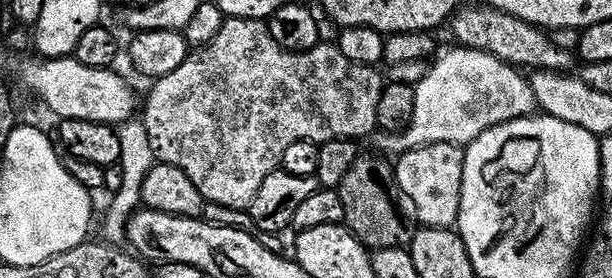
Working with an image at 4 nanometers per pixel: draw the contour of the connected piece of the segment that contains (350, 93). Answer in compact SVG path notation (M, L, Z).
M226 17L223 27L219 27L219 31L216 33L215 39L211 39L211 43L196 46L185 56L183 63L179 63L179 67L175 67L175 71L167 71L167 75L156 78L150 84L153 86L150 87L149 94L143 97L143 108L140 110L139 120L147 129L147 139L151 141L151 151L160 164L179 167L179 171L187 171L187 179L191 179L191 183L195 183L195 187L199 187L199 191L206 201L232 209L245 209L255 199L255 191L259 191L263 179L267 179L267 175L271 175L279 168L283 159L283 151L287 151L289 144L300 141L320 143L344 137L362 139L361 137L365 137L369 132L377 129L379 95L383 84L382 74L380 72L377 74L377 72L378 70L372 65L351 63L351 59L345 58L343 51L339 51L336 44L318 43L315 47L302 53L292 53L281 49L279 43L275 43L275 39L271 39L269 26L262 18Z

